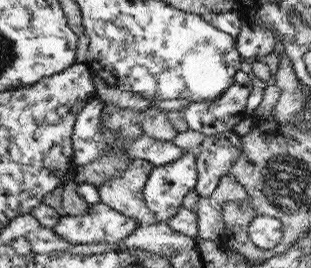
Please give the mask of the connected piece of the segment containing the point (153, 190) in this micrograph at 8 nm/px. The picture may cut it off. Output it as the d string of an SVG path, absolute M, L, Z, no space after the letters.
M186 150L182 159L170 165L154 166L149 174L149 181L144 189L144 200L156 218L156 224L166 224L178 214L183 206L186 195L195 189L198 182L198 164L196 163L196 150Z

